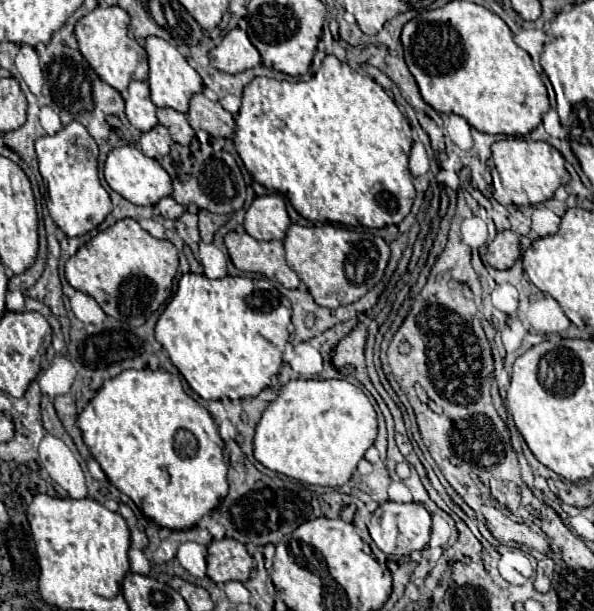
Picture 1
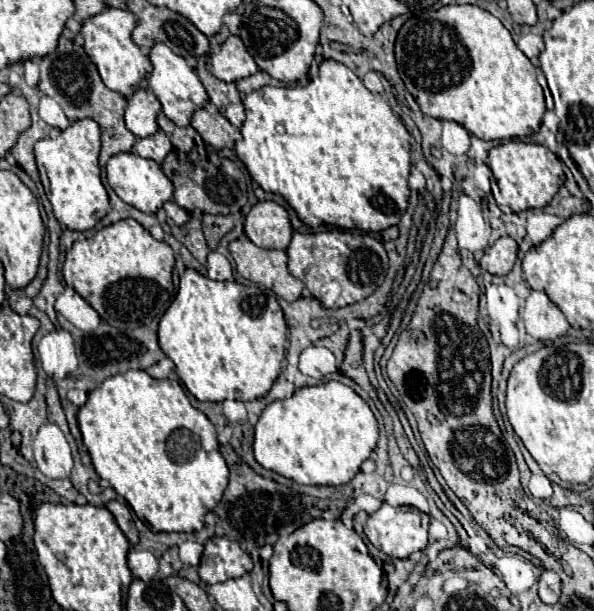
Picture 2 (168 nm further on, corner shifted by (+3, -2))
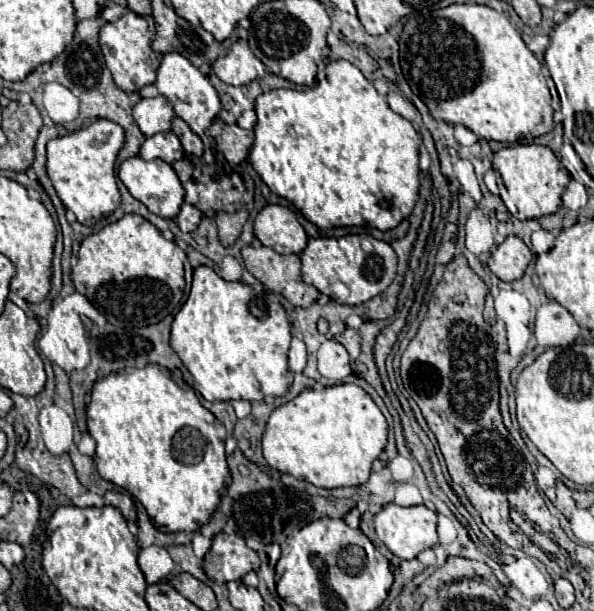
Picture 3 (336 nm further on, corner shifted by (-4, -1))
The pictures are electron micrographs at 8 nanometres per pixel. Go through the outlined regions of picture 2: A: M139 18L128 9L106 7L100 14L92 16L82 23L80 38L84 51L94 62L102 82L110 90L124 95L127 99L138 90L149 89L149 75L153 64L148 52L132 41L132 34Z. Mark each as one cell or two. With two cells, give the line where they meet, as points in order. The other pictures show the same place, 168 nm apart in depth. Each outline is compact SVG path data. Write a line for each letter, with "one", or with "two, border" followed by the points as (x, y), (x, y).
A: one

